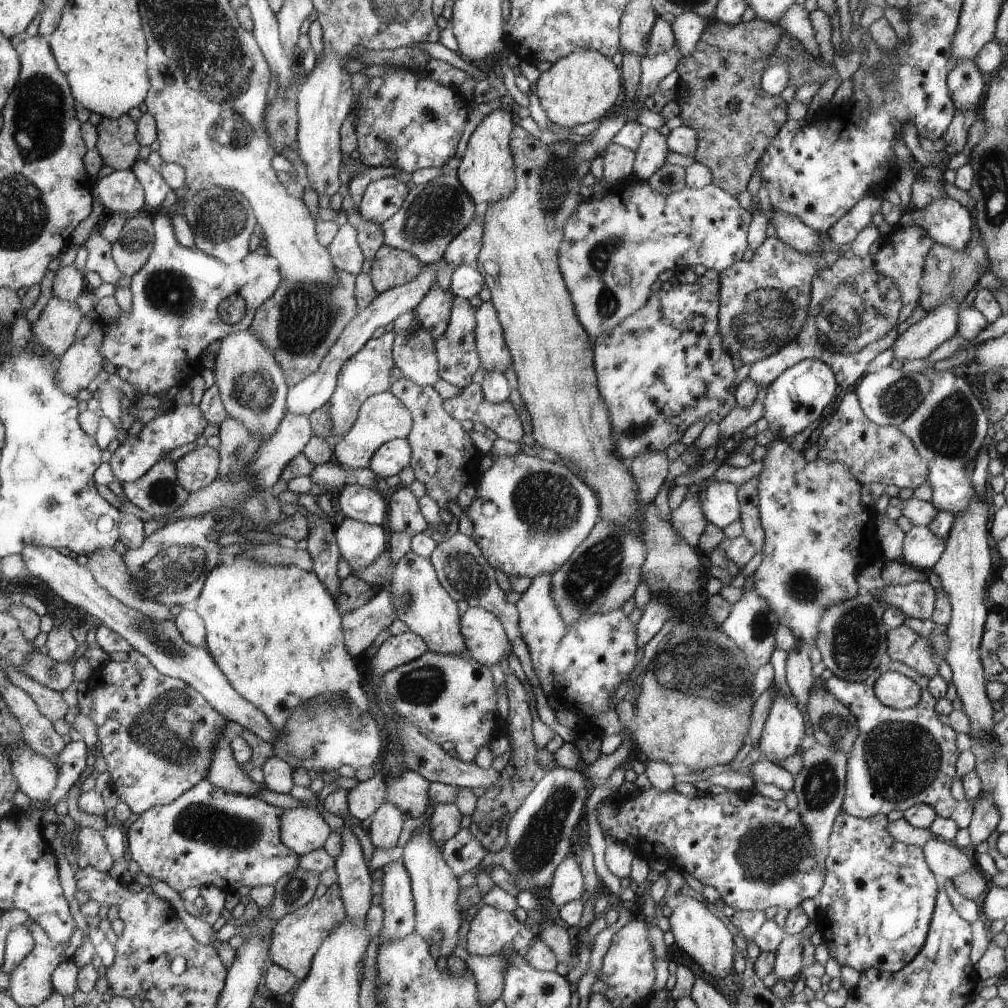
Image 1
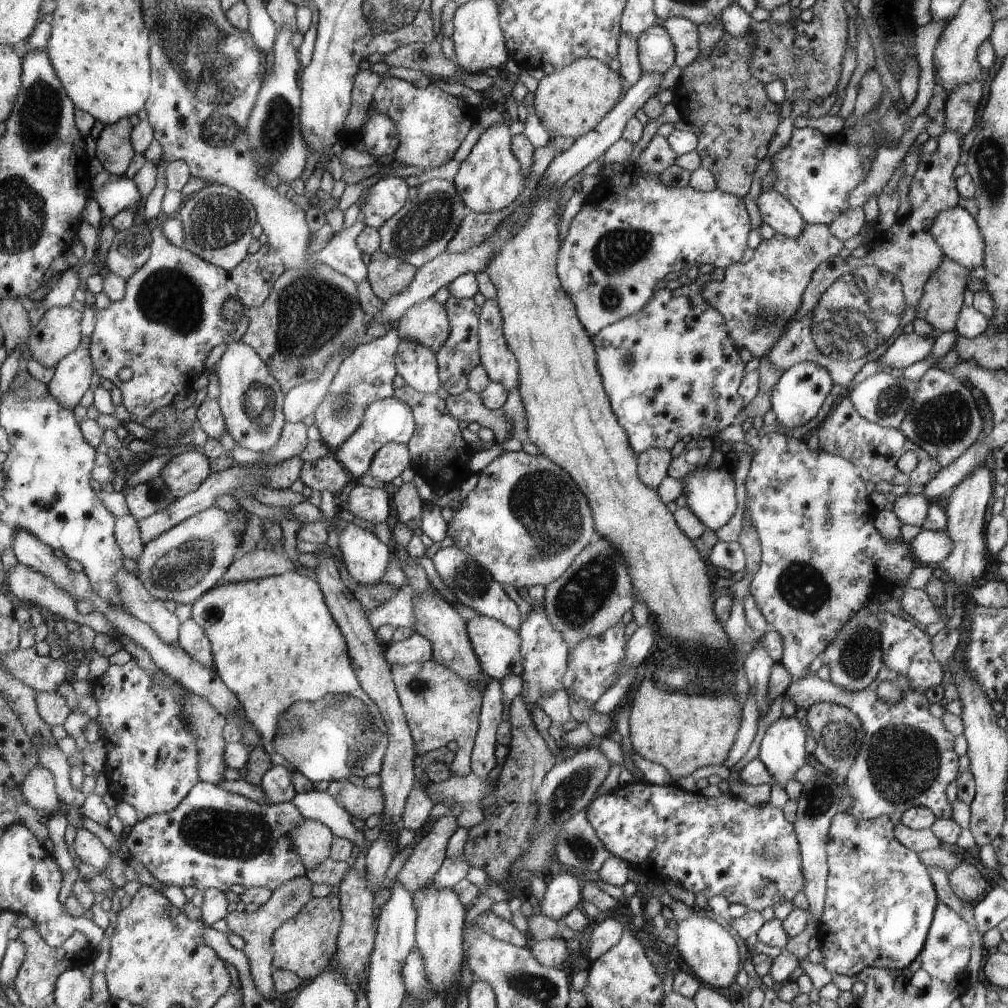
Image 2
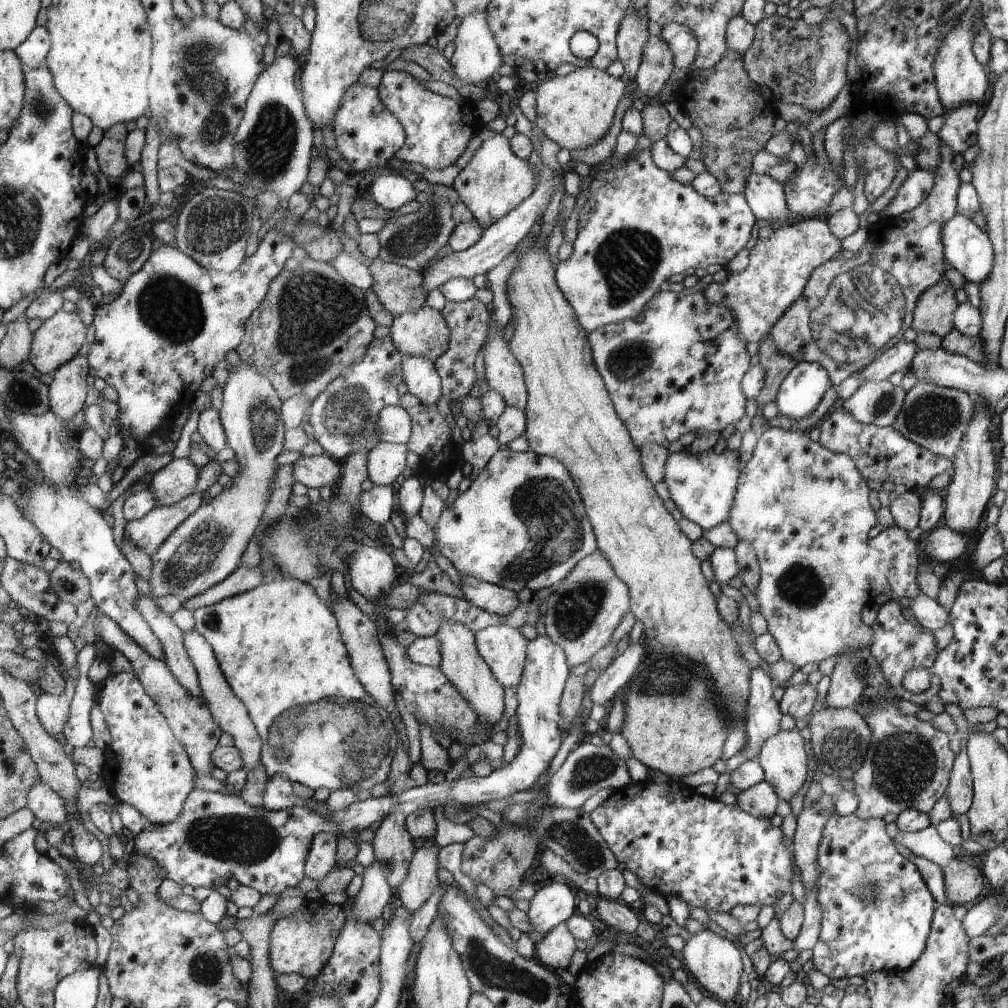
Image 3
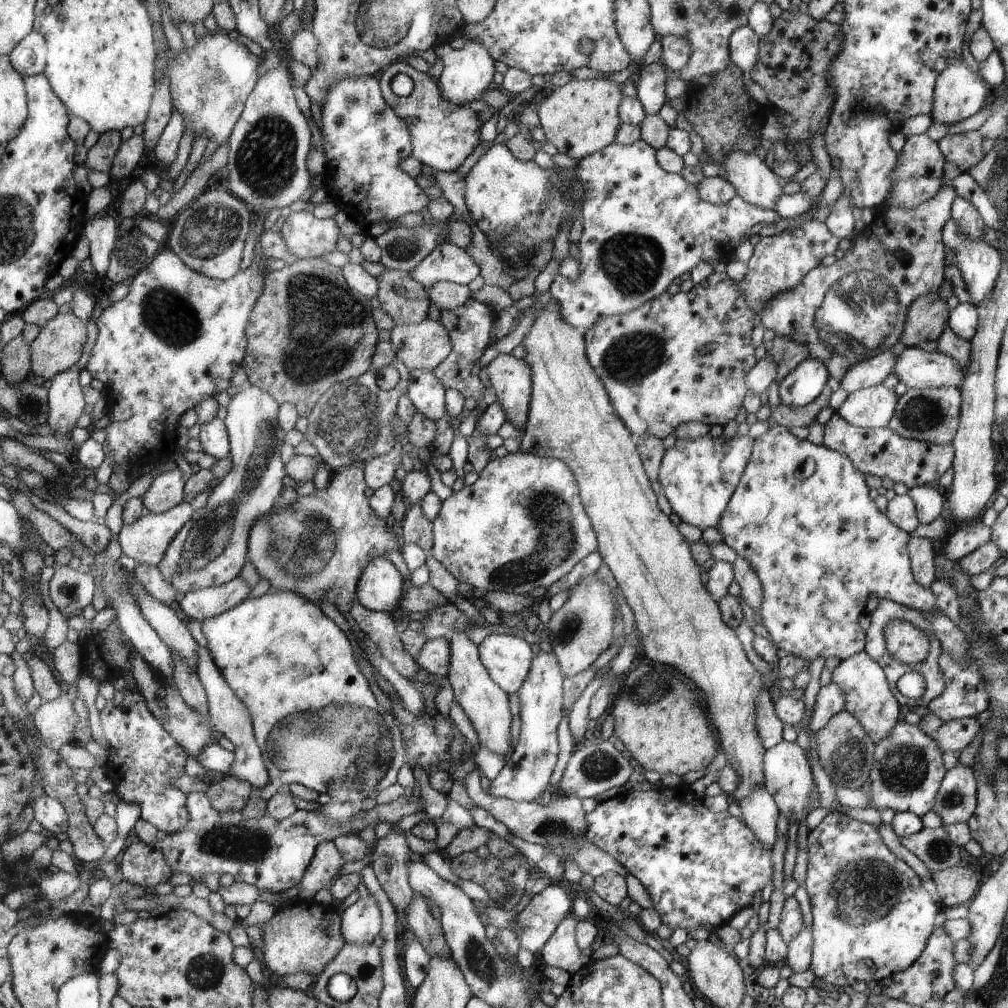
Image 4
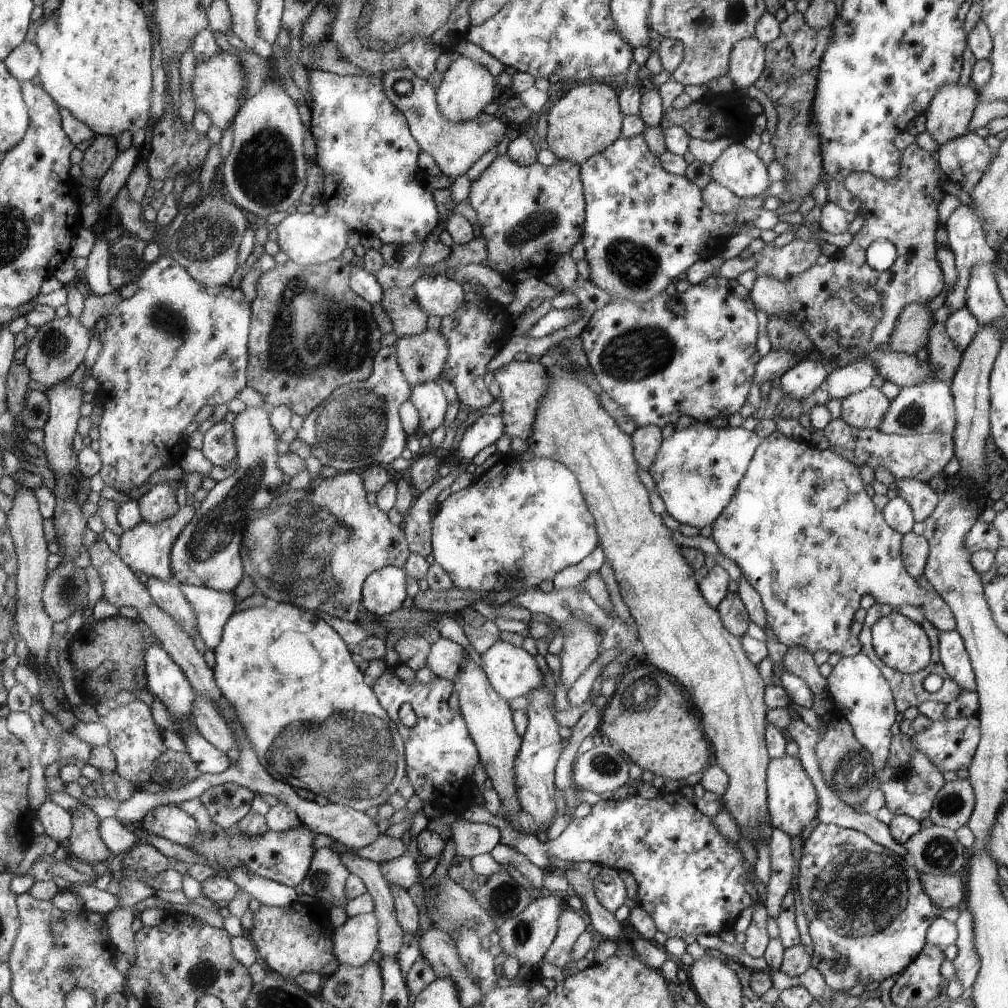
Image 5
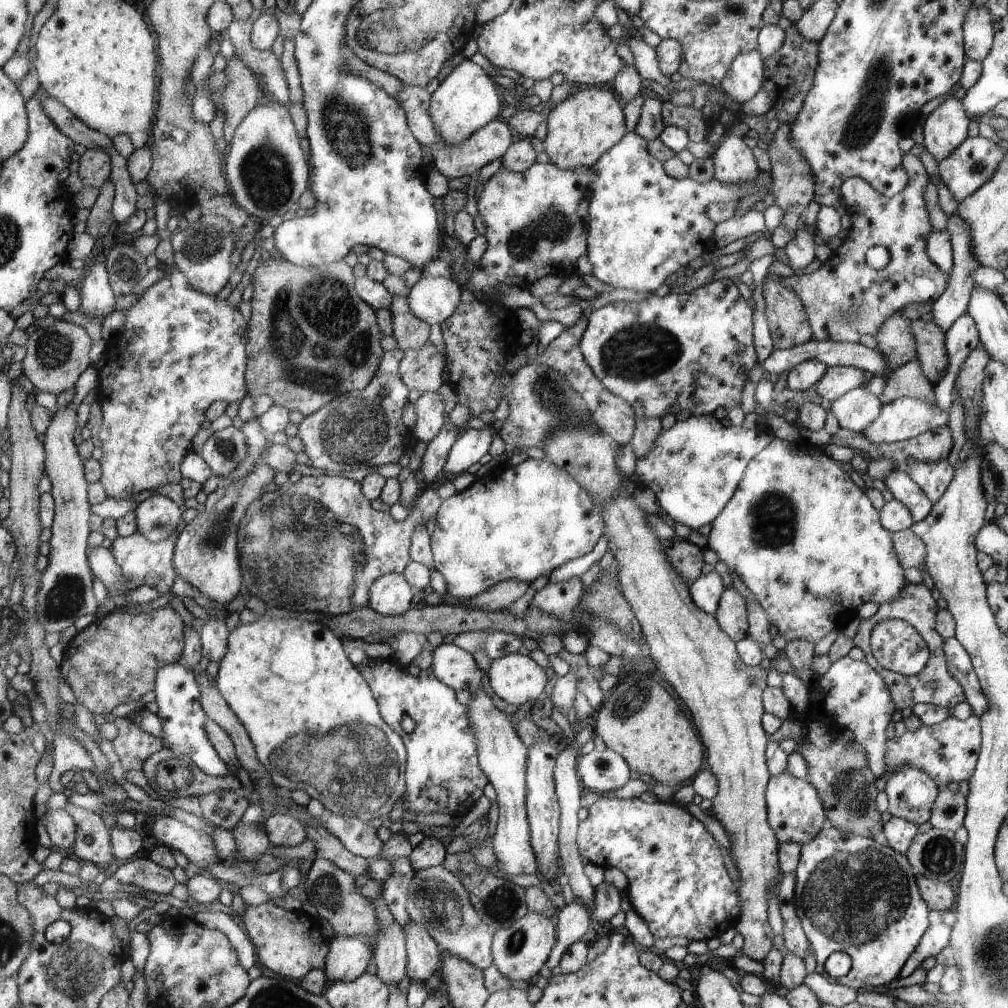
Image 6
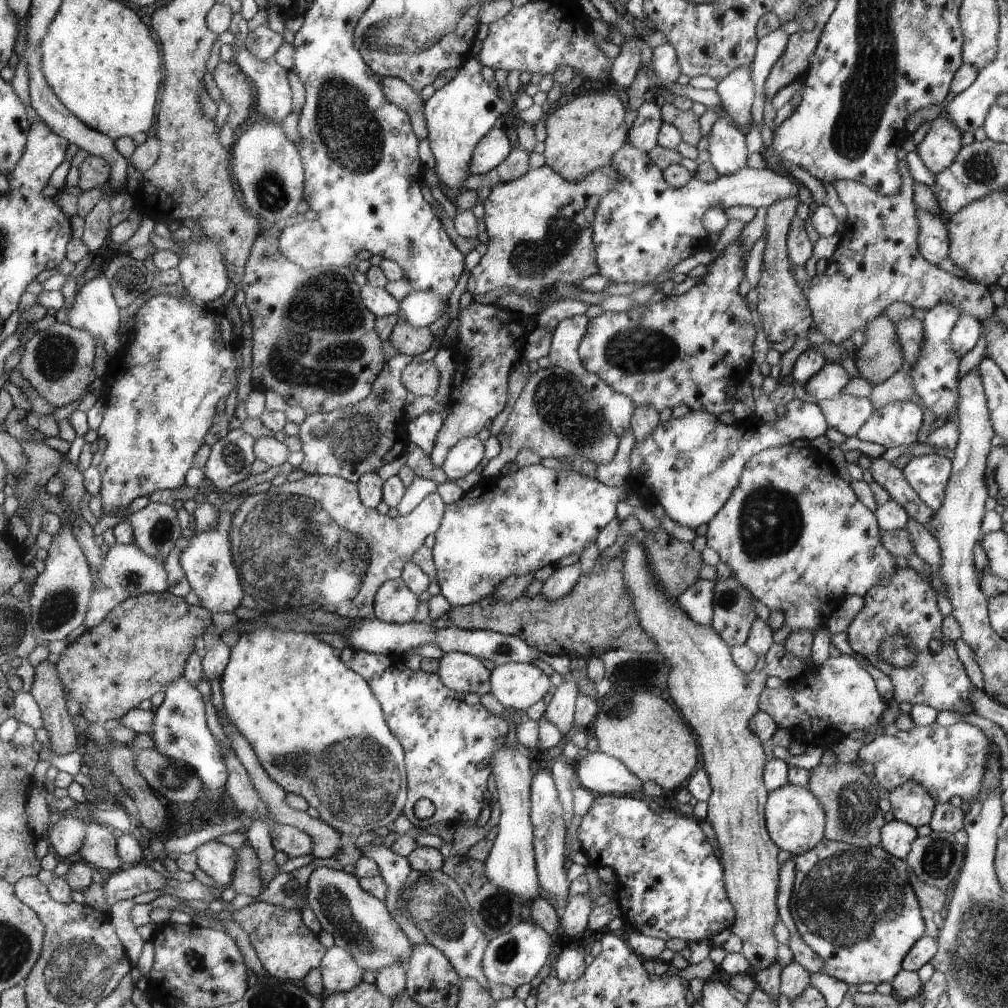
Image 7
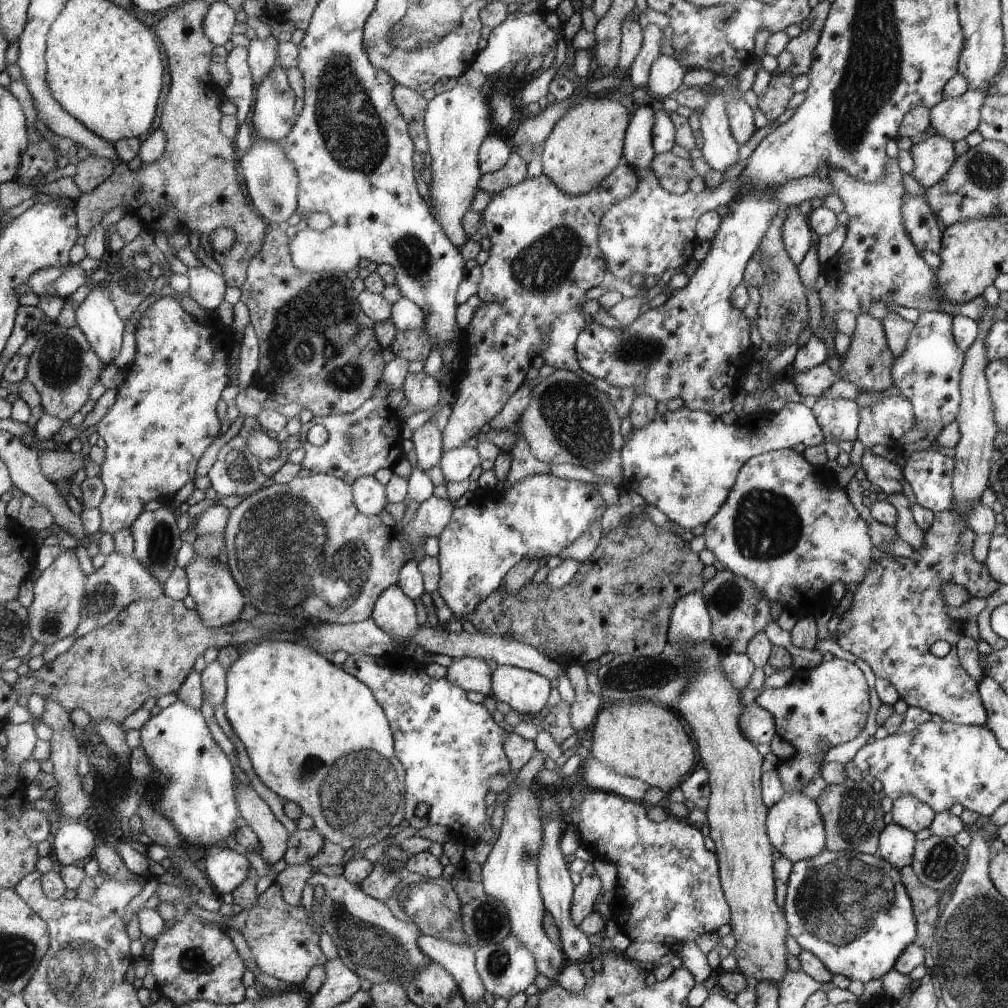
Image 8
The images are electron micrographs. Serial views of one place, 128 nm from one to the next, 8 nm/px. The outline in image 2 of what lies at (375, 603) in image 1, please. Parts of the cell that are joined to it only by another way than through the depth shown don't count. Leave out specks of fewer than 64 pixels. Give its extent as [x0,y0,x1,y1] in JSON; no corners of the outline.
[367,585,415,632]

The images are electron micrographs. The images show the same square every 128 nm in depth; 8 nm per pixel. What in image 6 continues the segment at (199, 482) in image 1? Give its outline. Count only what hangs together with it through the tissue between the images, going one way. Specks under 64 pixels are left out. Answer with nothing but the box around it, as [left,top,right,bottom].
[135,492,180,542]

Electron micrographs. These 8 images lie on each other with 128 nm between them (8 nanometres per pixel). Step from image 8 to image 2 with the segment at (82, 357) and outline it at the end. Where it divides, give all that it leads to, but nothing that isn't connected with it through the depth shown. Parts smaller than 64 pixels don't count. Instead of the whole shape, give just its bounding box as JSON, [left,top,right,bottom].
[27,306,83,368]

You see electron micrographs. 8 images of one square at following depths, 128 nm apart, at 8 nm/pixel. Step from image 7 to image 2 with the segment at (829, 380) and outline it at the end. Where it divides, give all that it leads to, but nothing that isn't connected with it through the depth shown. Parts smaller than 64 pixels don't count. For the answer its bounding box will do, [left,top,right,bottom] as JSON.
[879,334,935,371]

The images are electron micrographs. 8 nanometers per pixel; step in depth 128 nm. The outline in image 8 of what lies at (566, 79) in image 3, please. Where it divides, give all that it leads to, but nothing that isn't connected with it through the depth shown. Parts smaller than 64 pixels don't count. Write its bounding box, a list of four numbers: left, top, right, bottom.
[542,98,628,196]

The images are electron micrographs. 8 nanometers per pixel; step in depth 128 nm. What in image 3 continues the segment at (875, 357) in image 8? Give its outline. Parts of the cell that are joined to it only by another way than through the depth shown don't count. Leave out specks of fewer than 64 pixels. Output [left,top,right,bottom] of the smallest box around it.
[911,278,958,338]

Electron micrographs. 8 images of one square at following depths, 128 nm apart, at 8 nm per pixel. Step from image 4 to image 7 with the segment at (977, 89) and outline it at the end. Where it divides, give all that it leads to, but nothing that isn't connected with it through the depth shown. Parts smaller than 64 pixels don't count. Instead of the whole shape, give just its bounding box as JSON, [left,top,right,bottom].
[915,115,962,175]

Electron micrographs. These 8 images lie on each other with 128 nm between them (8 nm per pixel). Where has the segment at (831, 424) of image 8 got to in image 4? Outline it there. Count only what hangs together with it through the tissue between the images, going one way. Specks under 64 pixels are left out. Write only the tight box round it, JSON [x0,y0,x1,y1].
[837,385,899,429]

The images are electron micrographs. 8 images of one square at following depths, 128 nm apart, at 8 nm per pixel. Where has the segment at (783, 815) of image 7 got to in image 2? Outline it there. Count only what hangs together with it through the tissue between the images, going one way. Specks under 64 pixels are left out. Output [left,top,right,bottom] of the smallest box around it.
[758,716,806,787]

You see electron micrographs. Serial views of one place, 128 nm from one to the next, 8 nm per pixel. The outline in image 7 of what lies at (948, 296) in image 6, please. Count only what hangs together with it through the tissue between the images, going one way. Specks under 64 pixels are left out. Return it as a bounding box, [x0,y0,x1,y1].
[905,303,962,420]

